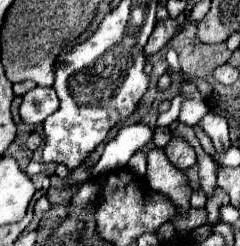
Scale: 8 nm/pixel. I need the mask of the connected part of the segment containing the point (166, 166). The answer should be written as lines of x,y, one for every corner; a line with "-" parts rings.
154,148
148,154
148,170
146,170
146,182
150,188
168,194
182,212
190,208
190,184
188,178
172,166
172,162
166,158
162,148

